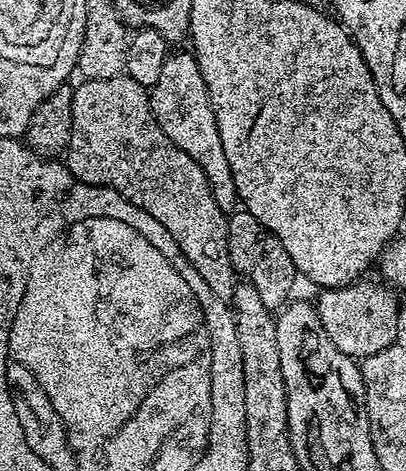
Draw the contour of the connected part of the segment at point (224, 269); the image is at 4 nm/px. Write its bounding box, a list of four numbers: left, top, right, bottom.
[63,74,239,302]

